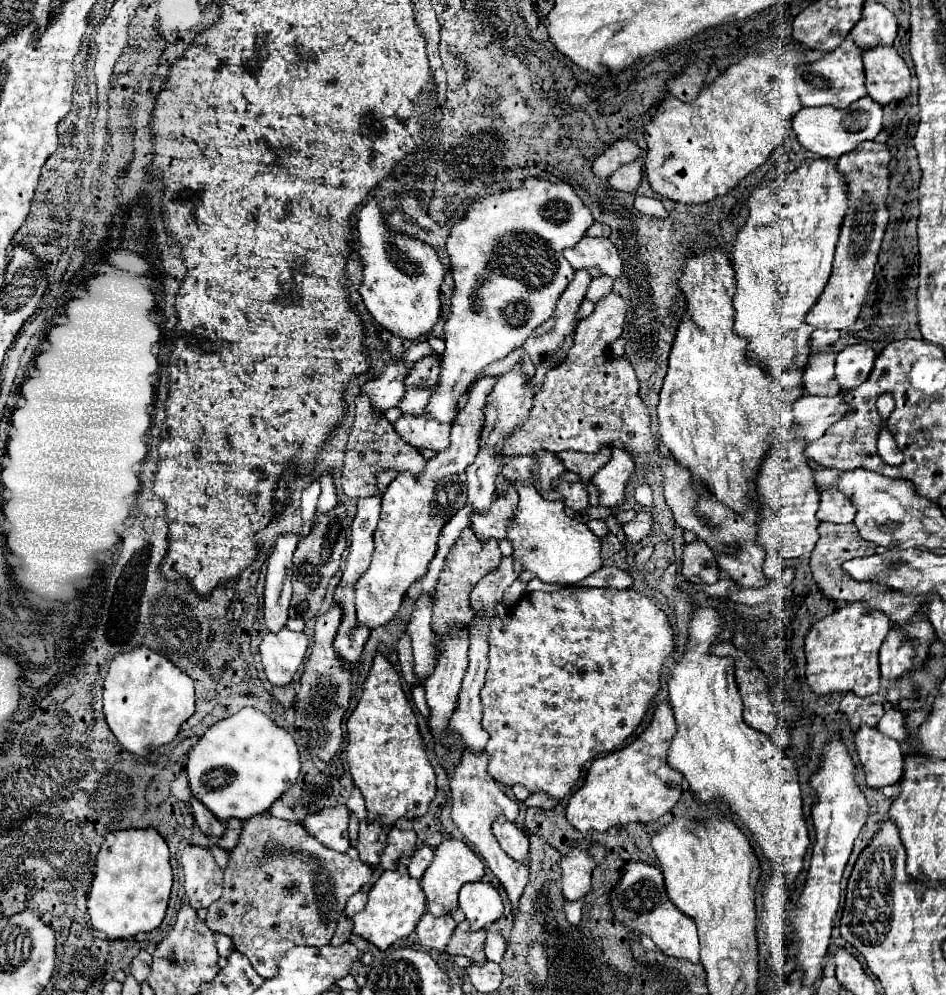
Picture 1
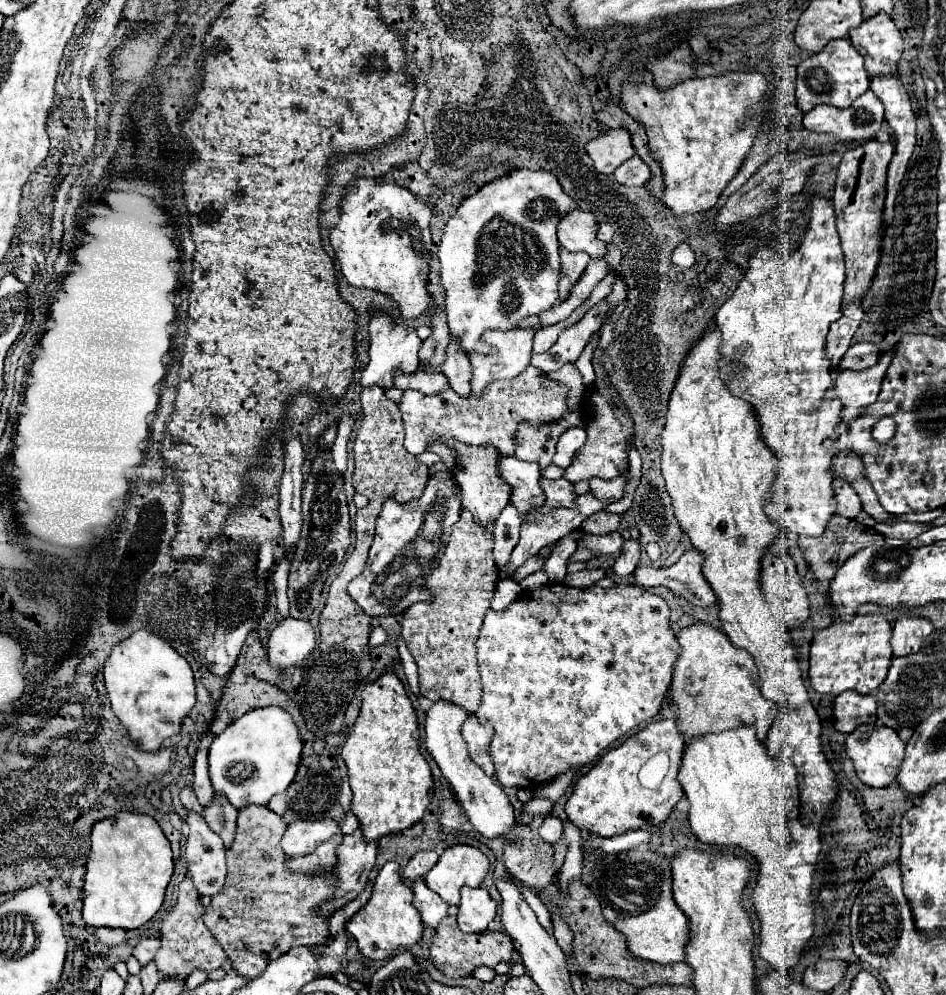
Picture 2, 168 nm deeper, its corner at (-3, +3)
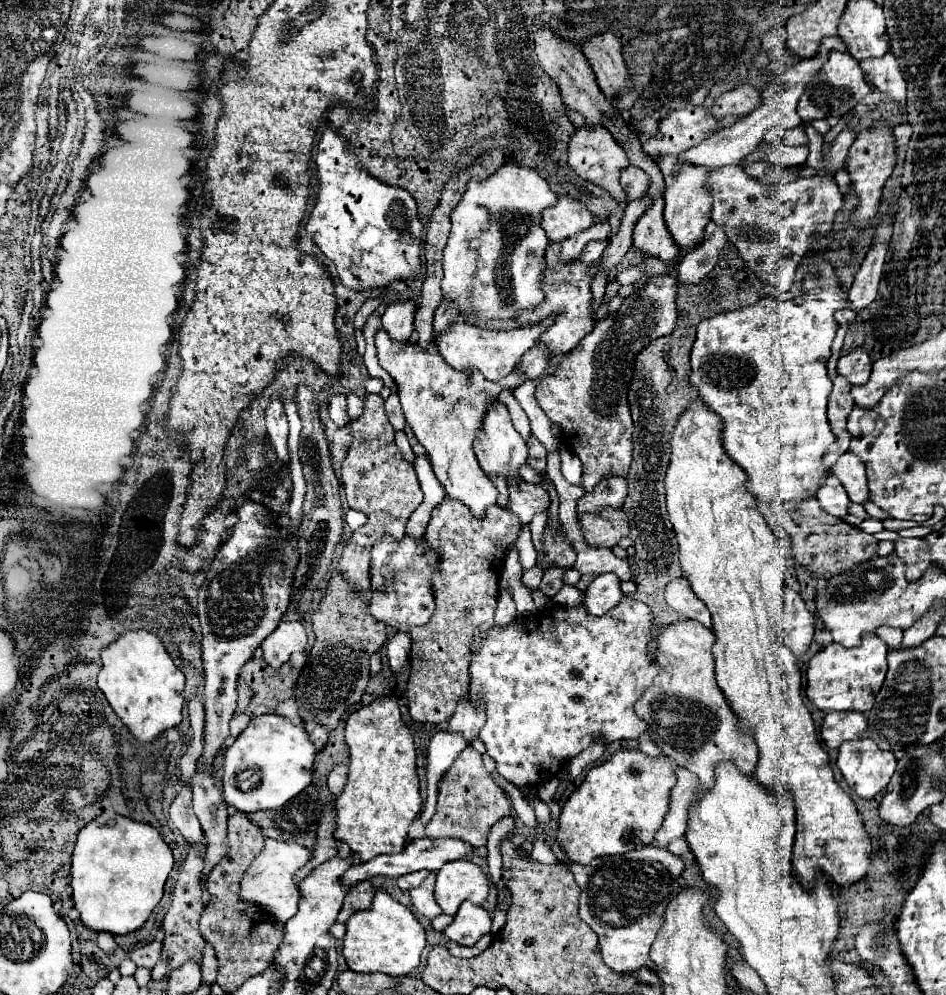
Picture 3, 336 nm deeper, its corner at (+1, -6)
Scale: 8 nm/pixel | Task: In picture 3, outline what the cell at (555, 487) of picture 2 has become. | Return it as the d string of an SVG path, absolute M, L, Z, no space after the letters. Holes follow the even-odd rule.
M523 483L519 491L511 491L509 487L509 493L511 493L511 511L519 517L521 525L531 523L533 515L547 511L551 505L551 497L543 489L543 485Z

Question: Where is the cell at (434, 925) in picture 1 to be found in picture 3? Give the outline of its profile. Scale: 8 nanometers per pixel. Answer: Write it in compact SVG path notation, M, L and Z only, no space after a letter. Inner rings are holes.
M431 873L419 887L411 889L413 907L421 915L425 915L427 919L435 919L435 917L439 917L443 913L441 907L437 905L437 901L433 899L433 883L435 883L435 873Z

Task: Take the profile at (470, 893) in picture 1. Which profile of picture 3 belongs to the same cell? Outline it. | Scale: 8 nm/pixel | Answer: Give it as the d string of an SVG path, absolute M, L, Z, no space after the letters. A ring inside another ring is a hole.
M463 901L453 917L453 923L443 935L459 945L475 945L483 935L491 931L491 915L471 901Z

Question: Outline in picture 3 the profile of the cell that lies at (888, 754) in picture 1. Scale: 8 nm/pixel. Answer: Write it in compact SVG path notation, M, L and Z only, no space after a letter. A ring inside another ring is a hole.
M855 739L839 747L837 767L847 785L863 799L873 799L887 787L895 765L895 755L879 749L873 739Z

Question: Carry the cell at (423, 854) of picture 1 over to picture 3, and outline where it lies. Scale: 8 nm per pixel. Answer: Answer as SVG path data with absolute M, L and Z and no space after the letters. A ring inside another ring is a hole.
M415 871L415 873L407 873L407 875L403 875L403 877L399 877L397 879L397 885L401 887L401 889L413 889L413 887L417 887L425 877L429 875L429 871Z

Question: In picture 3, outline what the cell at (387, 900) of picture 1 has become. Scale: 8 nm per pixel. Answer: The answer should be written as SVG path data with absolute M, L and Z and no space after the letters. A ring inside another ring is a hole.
M377 889L371 909L355 913L347 923L343 939L343 955L347 965L357 973L387 973L407 975L421 963L421 951L425 947L425 931L409 907L401 905L385 889Z

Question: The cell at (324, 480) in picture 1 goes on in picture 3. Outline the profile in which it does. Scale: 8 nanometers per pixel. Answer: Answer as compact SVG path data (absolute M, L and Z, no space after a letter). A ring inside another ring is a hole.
M349 395L347 397L347 417L349 421L357 419L363 413L363 399L359 399L357 395Z

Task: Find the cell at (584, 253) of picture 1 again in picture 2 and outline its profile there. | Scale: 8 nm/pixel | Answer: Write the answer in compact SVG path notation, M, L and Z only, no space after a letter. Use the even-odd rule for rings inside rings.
M571 210L559 220L559 242L569 252L587 252L591 258L603 258L607 254L607 244L597 240L597 220L591 212Z

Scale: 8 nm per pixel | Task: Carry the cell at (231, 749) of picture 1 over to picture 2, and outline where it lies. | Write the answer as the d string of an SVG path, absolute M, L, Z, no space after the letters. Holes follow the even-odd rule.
M265 706L255 708L235 722L231 722L219 736L215 736L211 748L209 748L209 774L211 784L215 792L221 792L229 798L229 802L241 810L247 804L267 804L271 796L283 792L295 778L299 760L301 760L303 742L299 736L299 728L293 722L293 718L279 706Z

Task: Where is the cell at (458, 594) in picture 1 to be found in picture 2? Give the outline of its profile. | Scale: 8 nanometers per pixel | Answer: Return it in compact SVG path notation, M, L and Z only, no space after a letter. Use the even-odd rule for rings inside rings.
M461 508L461 518L453 526L451 538L447 542L447 548L441 556L439 568L427 578L427 588L431 588L435 600L431 604L413 604L403 614L403 640L407 642L409 652L413 654L417 666L419 666L419 690L421 696L439 702L447 700L451 704L463 706L469 714L475 714L481 704L481 686L479 686L479 670L477 670L477 658L475 658L475 638L479 636L479 626L483 624L485 612L491 608L491 598L495 592L499 568L493 560L493 522L489 526L481 528L473 522L473 516L469 510Z

